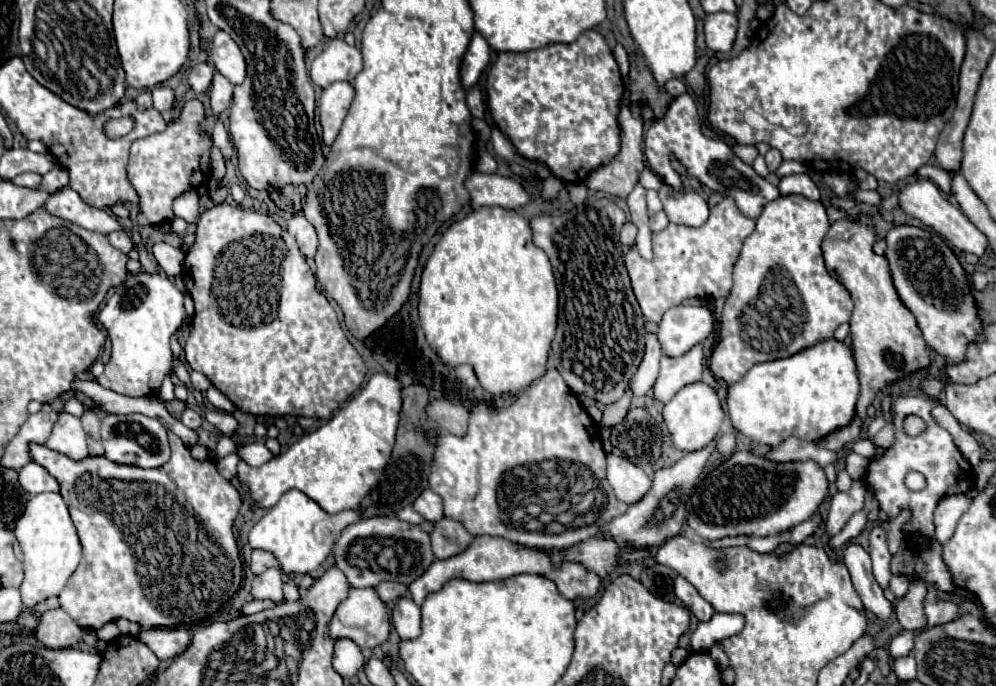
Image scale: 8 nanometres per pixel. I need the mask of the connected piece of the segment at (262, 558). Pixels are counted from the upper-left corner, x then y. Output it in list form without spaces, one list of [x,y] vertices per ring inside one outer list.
[[[254,549],[254,551],[252,551],[252,563],[250,563],[250,569],[252,569],[256,575],[260,575],[260,573],[264,573],[264,571],[270,569],[270,567],[280,569],[278,559],[276,559],[272,553],[268,553],[268,551]]]

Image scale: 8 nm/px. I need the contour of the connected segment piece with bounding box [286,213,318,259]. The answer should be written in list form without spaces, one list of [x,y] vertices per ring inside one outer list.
[[[302,213],[294,215],[290,221],[288,221],[288,233],[296,237],[298,241],[298,247],[300,251],[304,253],[306,259],[314,259],[316,255],[316,249],[318,249],[318,235],[314,231],[314,227],[306,221],[306,217]]]

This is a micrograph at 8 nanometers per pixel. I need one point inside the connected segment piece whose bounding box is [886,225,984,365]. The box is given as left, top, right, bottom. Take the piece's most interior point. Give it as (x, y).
(930, 279)

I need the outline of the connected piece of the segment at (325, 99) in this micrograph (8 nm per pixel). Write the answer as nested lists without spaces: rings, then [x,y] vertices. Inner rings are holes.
[[[334,83],[322,91],[320,97],[320,123],[322,123],[322,141],[332,145],[338,137],[342,121],[352,105],[354,89],[350,83]]]

